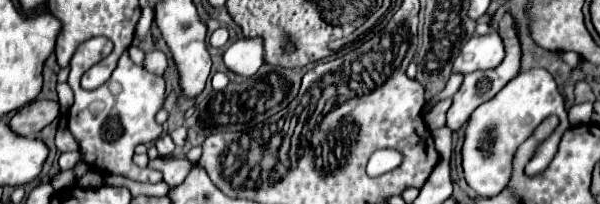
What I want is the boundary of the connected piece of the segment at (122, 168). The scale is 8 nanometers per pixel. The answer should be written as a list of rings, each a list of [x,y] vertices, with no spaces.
[[[94,37],[87,43],[81,43],[71,59],[71,73],[67,83],[75,93],[75,103],[69,109],[67,125],[79,143],[79,163],[97,167],[99,171],[109,175],[123,175],[143,183],[159,183],[163,181],[163,173],[155,169],[137,167],[133,163],[133,149],[139,143],[155,141],[163,131],[163,127],[155,121],[155,115],[165,105],[165,77],[145,71],[141,65],[135,65],[127,53],[123,53],[115,71],[111,73],[111,79],[107,79],[103,87],[97,87],[95,91],[85,91],[79,85],[81,75],[91,69],[95,61],[107,57],[112,50],[113,44],[109,39]]]

